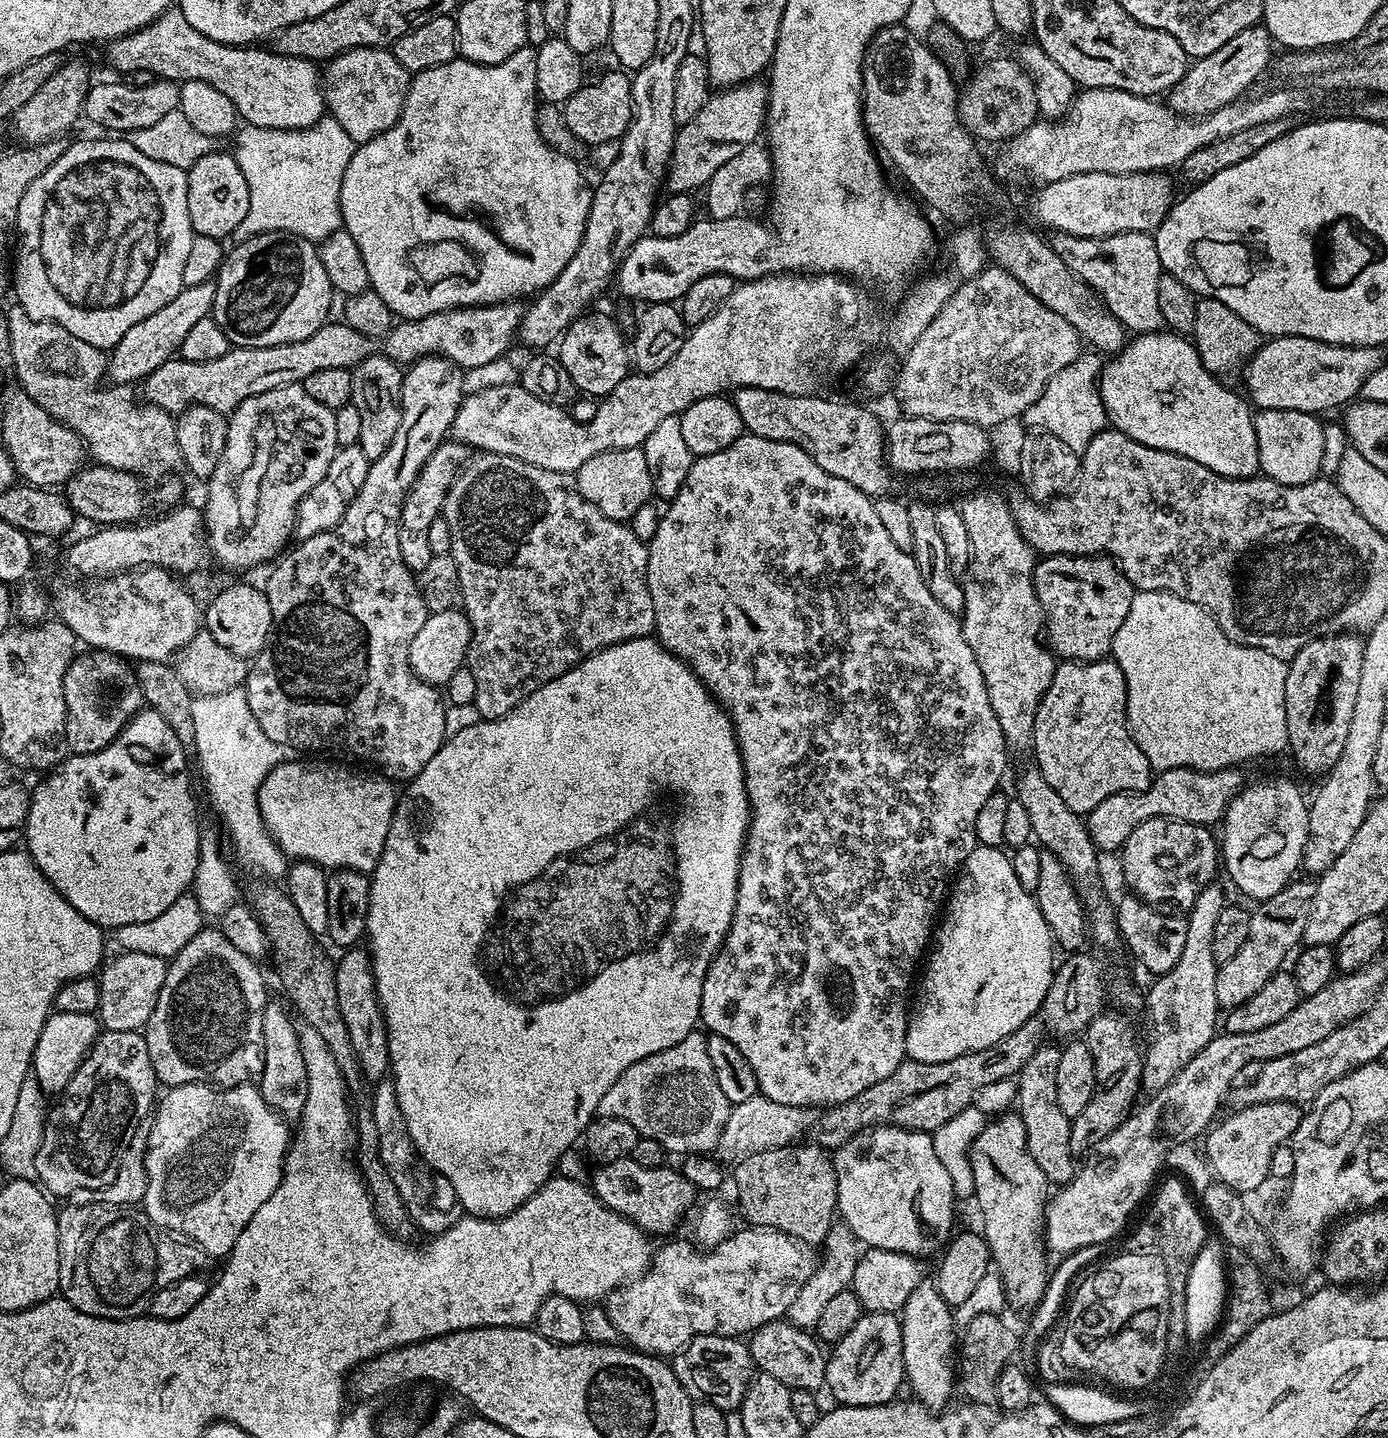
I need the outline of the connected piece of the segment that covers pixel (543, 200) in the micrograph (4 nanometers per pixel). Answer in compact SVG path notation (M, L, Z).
M525 46L514 50L514 54L510 54L510 58L506 58L506 62L502 62L501 64L479 64L478 62L470 62L463 58L457 58L446 62L442 66L434 66L430 70L417 72L408 81L406 102L402 106L402 114L398 118L398 122L394 122L394 126L390 126L390 130L386 130L382 134L370 138L370 142L359 145L356 152L350 158L350 162L346 166L346 174L342 174L342 194L340 195L340 213L344 219L342 228L343 231L350 234L350 238L354 238L354 242L358 242L358 250L362 250L362 259L366 261L366 274L368 275L368 283L371 291L376 292L378 298L382 298L382 302L386 302L386 306L390 306L393 317L403 318L404 320L417 320L426 314L438 314L451 308L475 308L477 304L512 302L520 298L516 296L522 295L523 292L535 294L542 291L543 288L549 288L558 278L558 274L562 274L562 270L566 270L566 262L570 262L570 258L574 258L574 250L578 250L578 246L582 242L582 234L586 230L586 218L590 214L590 206L592 205L592 188L590 184L584 181L583 170L568 157L569 153L559 148L554 148L551 144L547 144L540 137L539 130L536 129L536 113L538 111L538 97L536 95L537 70L536 48Z

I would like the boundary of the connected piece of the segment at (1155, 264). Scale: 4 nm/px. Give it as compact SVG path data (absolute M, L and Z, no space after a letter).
M1053 231L1054 254L1070 266L1078 278L1094 289L1104 304L1129 333L1158 332L1165 327L1158 306L1158 278L1162 274L1158 246L1151 232L1119 232L1113 236L1071 236Z

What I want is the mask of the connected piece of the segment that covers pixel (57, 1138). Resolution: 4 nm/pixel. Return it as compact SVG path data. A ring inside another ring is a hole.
M101 1031L87 1058L59 1093L60 1101L47 1109L35 1174L45 1193L71 1198L74 1190L111 1184L112 1159L120 1144L130 1143L140 1123L149 1119L158 1096L156 1088L158 1081L143 1035L139 1031Z

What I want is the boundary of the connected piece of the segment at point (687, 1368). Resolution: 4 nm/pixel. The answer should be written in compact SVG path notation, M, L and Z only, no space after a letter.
M696 1336L684 1345L671 1365L693 1401L713 1404L726 1414L731 1413L731 1408L732 1411L739 1409L754 1375L751 1347L743 1339L734 1336Z

